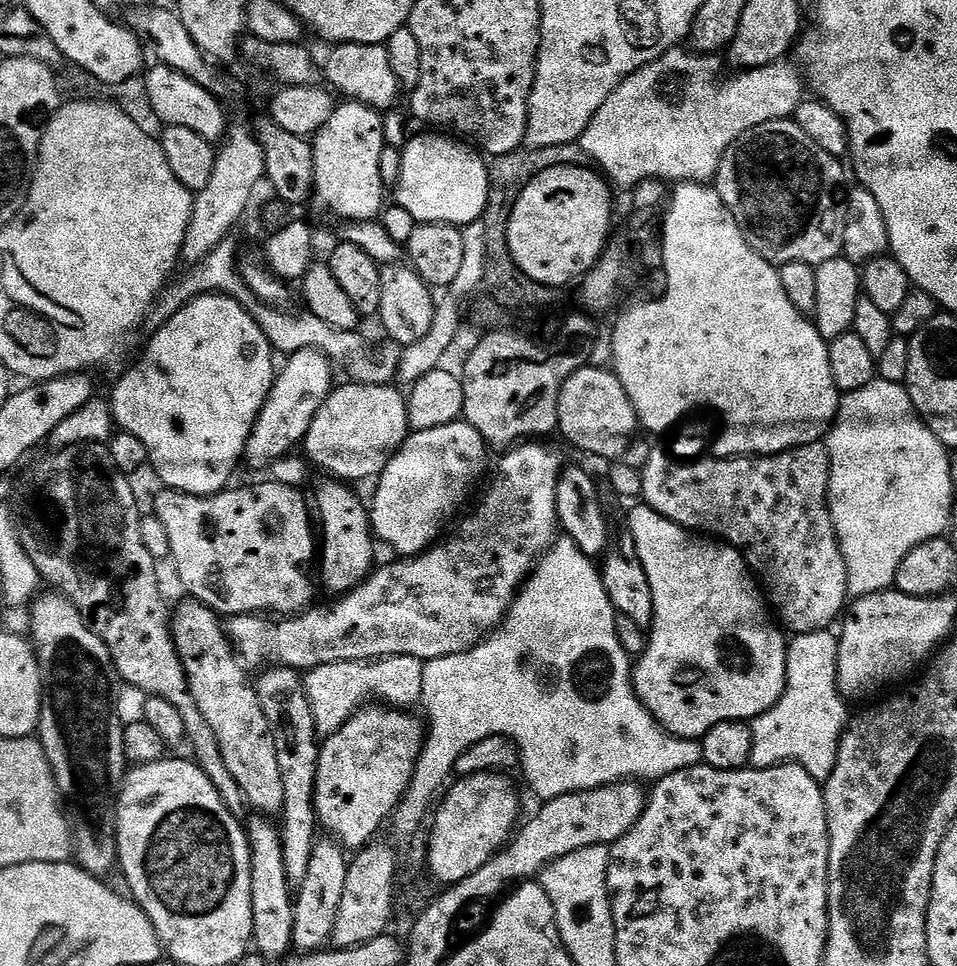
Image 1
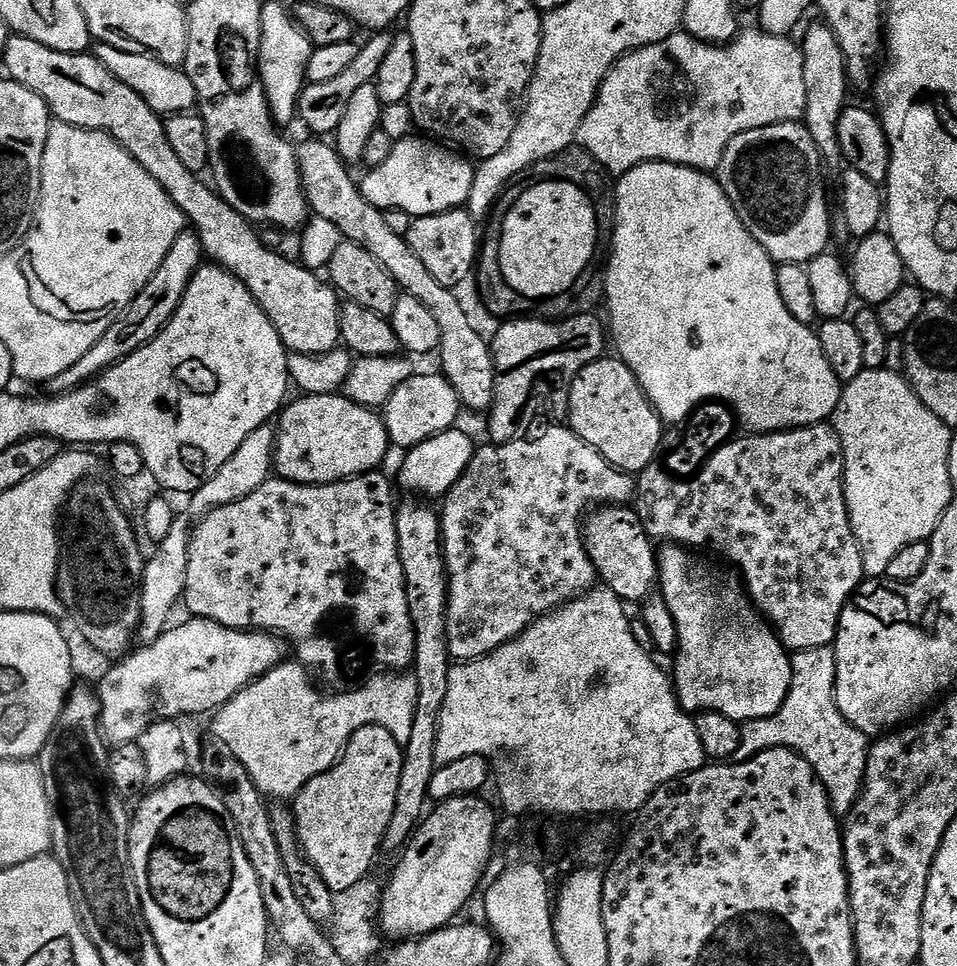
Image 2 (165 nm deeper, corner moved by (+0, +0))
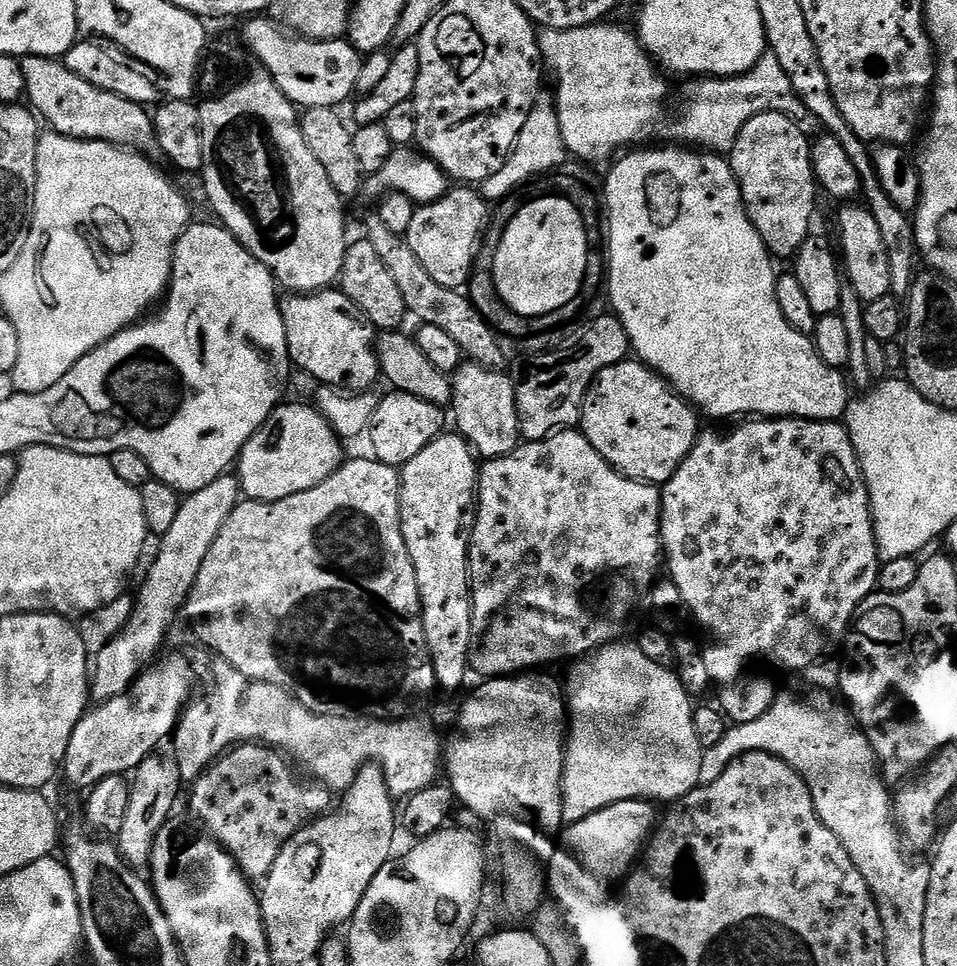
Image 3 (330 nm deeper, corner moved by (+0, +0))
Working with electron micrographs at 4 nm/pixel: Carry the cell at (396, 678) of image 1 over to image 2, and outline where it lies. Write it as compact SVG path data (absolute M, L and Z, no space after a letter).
M279 664L230 698L230 702L215 713L212 732L230 755L242 762L264 797L273 801L291 801L303 790L306 782L330 771L340 761L350 738L362 730L362 726L382 726L390 730L401 746L410 738L410 730L414 727L414 706L418 706L415 675L373 676L376 677L369 684L361 683L351 690L323 696L312 685L313 677L303 664Z

